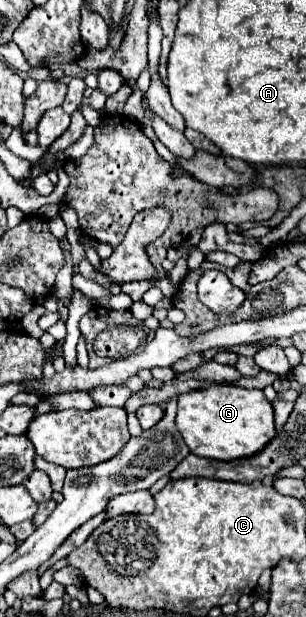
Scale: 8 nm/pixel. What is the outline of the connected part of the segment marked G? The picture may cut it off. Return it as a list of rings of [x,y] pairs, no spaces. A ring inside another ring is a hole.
[[[214,383],[206,389],[178,395],[176,427],[194,455],[232,461],[258,453],[274,437],[274,409],[260,389]]]

